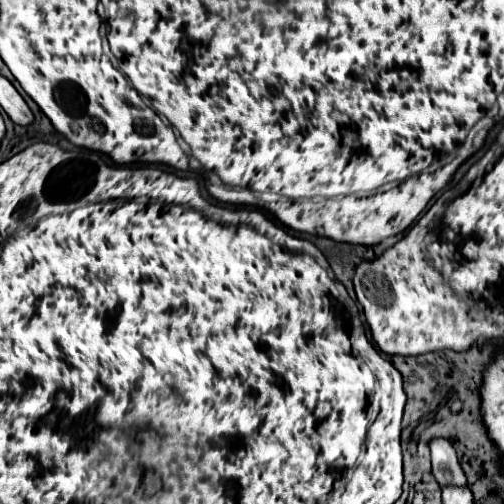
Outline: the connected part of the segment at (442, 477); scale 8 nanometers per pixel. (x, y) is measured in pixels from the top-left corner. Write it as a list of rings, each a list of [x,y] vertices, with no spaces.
[[[435,437],[435,439],[431,439],[429,447],[431,447],[433,475],[439,481],[439,485],[449,485],[449,483],[465,485],[465,475],[461,471],[453,445],[443,437]]]

